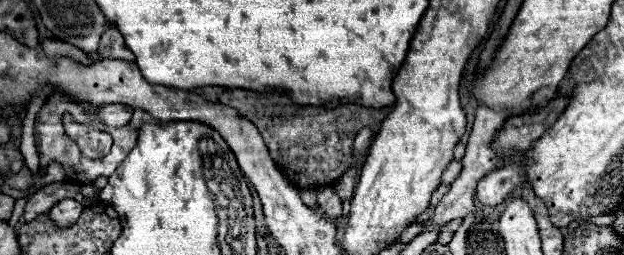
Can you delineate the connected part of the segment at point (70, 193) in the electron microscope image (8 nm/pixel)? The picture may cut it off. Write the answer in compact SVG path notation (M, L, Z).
M52 182L40 190L36 190L24 208L24 218L26 222L34 220L38 214L50 212L50 208L62 200L62 198L74 198L80 192L80 186L76 184L66 184L66 182Z

